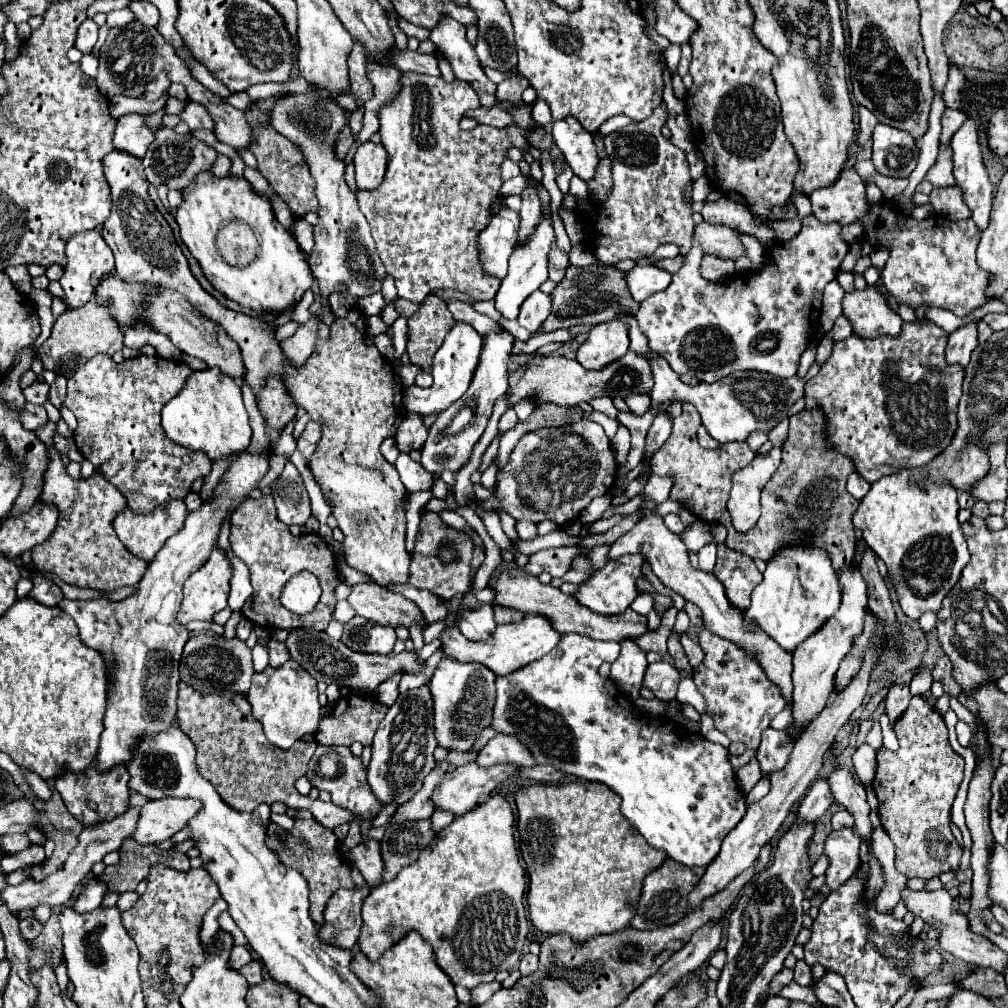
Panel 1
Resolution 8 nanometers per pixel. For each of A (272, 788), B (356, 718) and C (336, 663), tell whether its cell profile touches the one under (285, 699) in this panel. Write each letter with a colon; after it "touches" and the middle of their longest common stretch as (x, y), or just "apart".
A: touches (263, 729)
B: touches (317, 727)
C: touches (304, 669)

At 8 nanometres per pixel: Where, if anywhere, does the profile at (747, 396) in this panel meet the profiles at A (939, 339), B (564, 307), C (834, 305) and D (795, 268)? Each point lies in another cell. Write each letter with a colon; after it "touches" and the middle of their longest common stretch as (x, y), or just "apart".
A: touches (804, 387)
B: touches (625, 312)
C: apart
D: touches (746, 370)

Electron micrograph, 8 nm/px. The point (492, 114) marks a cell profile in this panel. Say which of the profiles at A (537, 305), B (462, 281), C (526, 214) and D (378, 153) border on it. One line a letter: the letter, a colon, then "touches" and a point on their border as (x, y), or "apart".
A: apart
B: touches (493, 126)
C: apart
D: apart

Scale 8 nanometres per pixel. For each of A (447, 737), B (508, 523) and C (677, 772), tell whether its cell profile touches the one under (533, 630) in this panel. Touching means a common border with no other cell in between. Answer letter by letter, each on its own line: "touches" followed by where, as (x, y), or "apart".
A: touches (473, 662)
B: apart
C: touches (531, 661)

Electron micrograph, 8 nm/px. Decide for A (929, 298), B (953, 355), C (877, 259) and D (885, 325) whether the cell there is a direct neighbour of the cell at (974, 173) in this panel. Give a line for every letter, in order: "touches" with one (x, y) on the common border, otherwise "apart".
A: touches (975, 224)
B: apart
C: apart
D: apart

